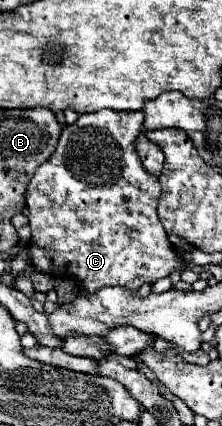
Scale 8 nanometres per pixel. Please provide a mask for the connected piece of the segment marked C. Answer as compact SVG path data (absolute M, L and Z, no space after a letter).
M99 110L81 114L75 124L63 128L55 154L35 170L25 192L31 226L27 248L31 264L39 272L53 278L71 278L81 292L93 294L105 286L123 286L137 292L143 284L153 284L175 270L183 272L193 266L193 262L183 262L167 240L157 216L161 184L157 176L143 168L135 152L135 138L143 132L143 118L143 112Z

